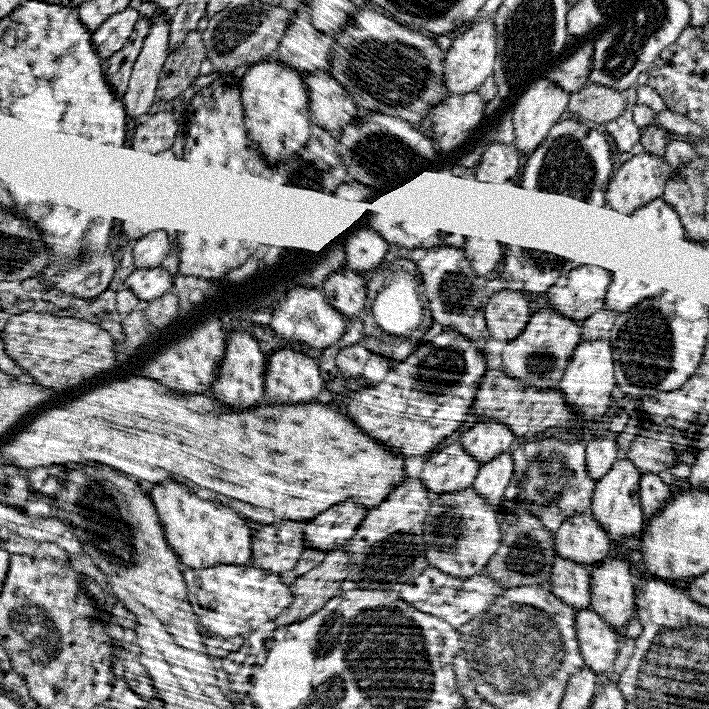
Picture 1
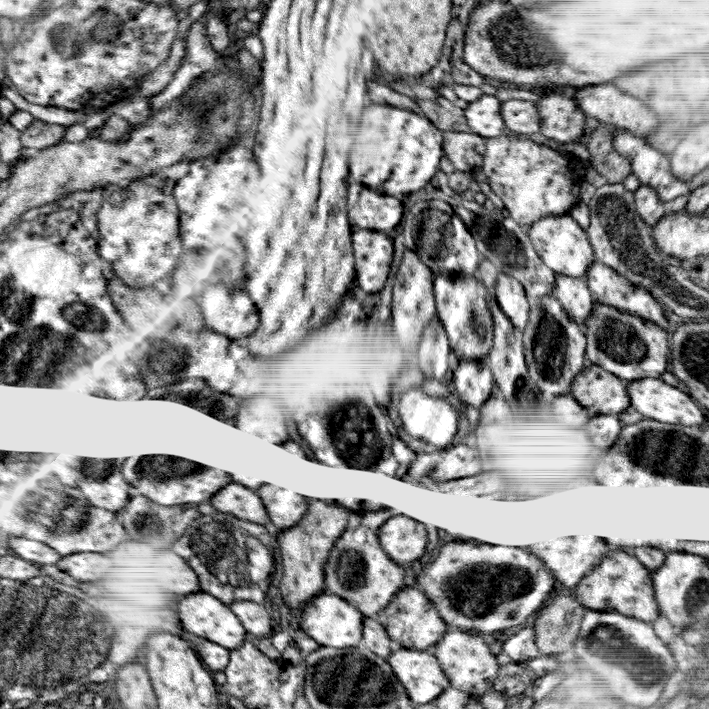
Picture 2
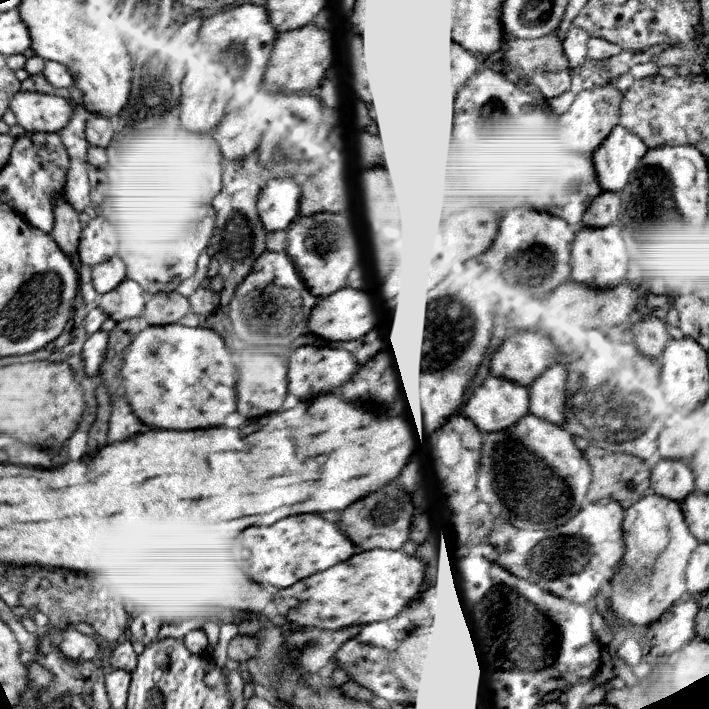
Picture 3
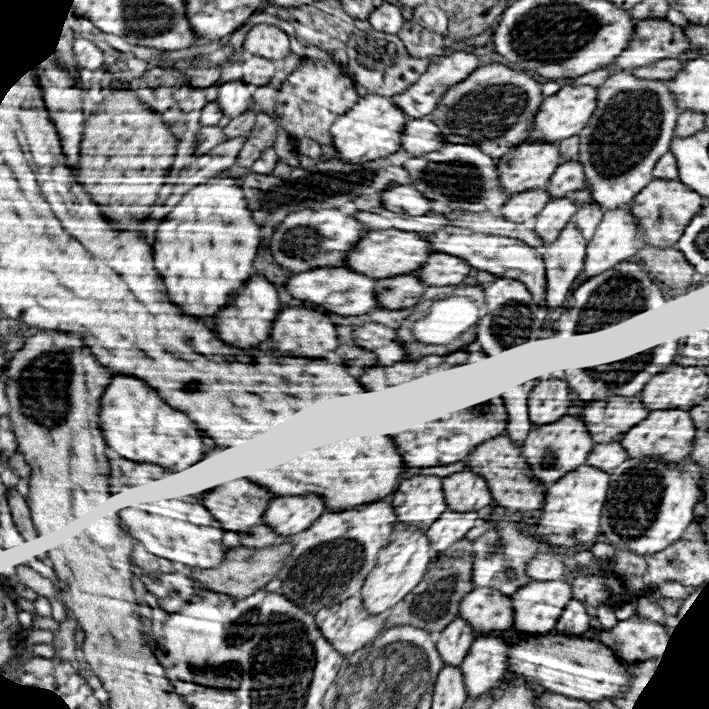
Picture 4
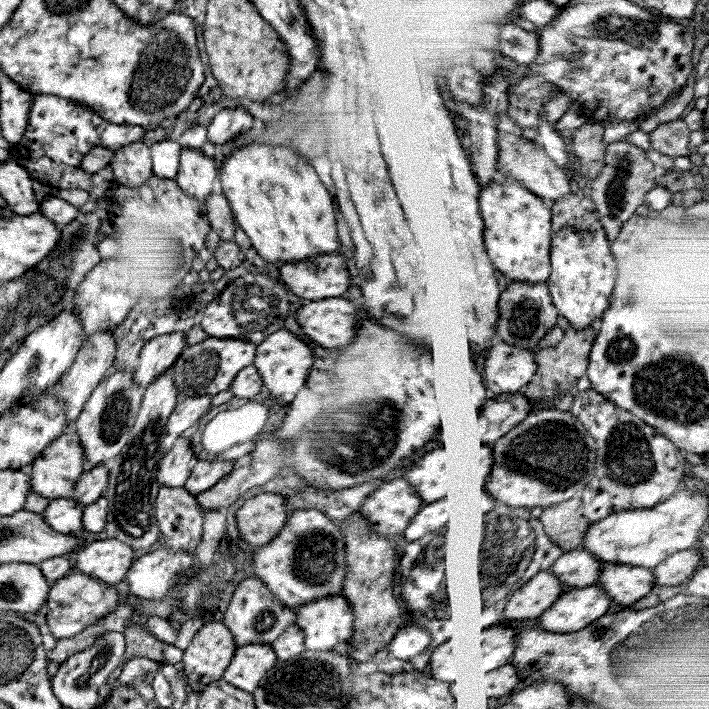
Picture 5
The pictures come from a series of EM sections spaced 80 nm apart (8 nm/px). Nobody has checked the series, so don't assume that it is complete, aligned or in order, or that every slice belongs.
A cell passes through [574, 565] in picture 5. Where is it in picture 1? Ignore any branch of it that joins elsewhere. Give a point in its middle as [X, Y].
[570, 581]

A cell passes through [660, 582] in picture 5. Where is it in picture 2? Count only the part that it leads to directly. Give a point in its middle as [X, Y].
[37, 552]

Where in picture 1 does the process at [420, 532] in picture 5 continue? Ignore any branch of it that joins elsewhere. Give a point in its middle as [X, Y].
[492, 481]

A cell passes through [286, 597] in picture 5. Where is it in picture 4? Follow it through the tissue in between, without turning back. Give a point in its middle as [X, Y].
[554, 450]

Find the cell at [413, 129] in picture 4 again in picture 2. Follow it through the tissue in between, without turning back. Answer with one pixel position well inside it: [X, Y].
[573, 296]

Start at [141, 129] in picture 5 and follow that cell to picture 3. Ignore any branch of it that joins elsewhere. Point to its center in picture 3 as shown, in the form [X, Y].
[68, 225]

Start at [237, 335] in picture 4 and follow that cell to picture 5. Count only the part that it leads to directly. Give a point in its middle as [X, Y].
[325, 278]

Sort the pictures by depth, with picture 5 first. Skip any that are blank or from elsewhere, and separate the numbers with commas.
5, 3, 2, 1, 4

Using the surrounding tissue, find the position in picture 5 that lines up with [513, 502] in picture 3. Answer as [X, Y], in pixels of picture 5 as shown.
[565, 437]

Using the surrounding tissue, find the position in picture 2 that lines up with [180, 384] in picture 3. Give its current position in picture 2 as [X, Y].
[394, 147]

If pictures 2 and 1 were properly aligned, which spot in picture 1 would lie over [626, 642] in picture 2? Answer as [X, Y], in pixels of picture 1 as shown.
[624, 33]

